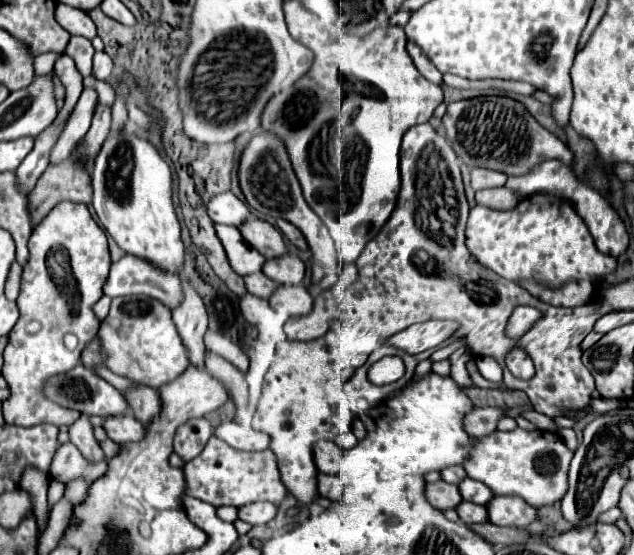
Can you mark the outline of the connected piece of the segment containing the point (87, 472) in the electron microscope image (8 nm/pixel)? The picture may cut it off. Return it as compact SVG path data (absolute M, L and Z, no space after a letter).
M62 444L62 448L56 452L50 472L54 480L60 480L64 484L76 478L94 482L108 472L108 460L104 458L100 462L90 462L82 456L82 452L74 444Z

